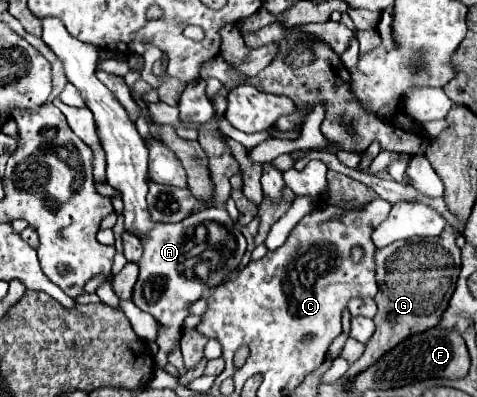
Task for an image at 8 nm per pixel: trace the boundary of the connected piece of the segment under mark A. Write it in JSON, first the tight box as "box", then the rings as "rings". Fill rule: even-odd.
{"box":[42,18,246,369],"rings":[[[44,18],[42,20],[42,40],[46,42],[46,46],[64,62],[64,70],[66,70],[66,76],[68,80],[80,90],[86,106],[92,110],[94,114],[94,122],[96,122],[96,130],[98,130],[98,136],[102,140],[102,148],[106,152],[106,158],[108,158],[108,168],[106,168],[106,176],[108,176],[108,184],[118,188],[122,192],[122,200],[124,200],[124,232],[130,232],[134,236],[138,236],[142,240],[142,248],[144,248],[144,254],[142,258],[138,260],[138,268],[140,268],[140,274],[138,274],[138,282],[134,284],[134,292],[132,292],[132,302],[152,314],[156,318],[156,322],[160,324],[160,328],[164,330],[158,330],[158,338],[156,338],[156,344],[160,346],[160,352],[158,356],[154,356],[154,360],[159,369],[164,369],[168,362],[168,354],[178,346],[180,342],[180,336],[182,336],[182,328],[184,328],[184,318],[188,316],[188,306],[194,304],[196,300],[200,300],[204,296],[204,292],[208,288],[214,288],[218,284],[224,282],[224,276],[228,270],[238,270],[240,266],[240,260],[246,252],[246,240],[242,236],[242,232],[238,230],[238,226],[230,220],[230,218],[216,218],[216,210],[200,210],[200,212],[194,212],[192,216],[188,216],[186,220],[178,222],[178,224],[156,224],[152,222],[150,218],[150,212],[148,212],[148,206],[144,202],[144,196],[148,194],[148,184],[146,184],[146,176],[148,176],[148,148],[142,140],[140,134],[136,134],[136,126],[134,122],[130,120],[128,112],[124,110],[124,106],[116,100],[116,96],[96,78],[96,60],[98,60],[98,50],[92,46],[92,44],[84,44],[76,38],[72,38],[64,24],[56,18]],[[196,226],[206,226],[208,230],[212,228],[218,228],[220,234],[212,234],[208,232],[208,240],[202,242],[202,240],[194,240],[194,228]]]}

